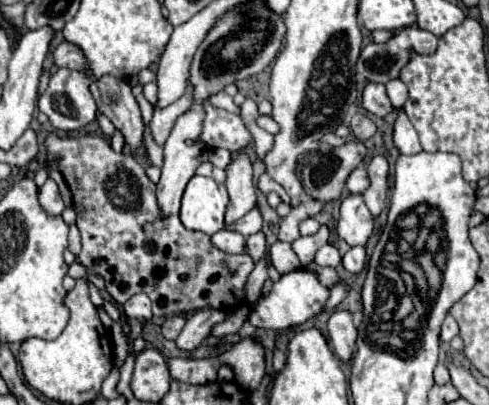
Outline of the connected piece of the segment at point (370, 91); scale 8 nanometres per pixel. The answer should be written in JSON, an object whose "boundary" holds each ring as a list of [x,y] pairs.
{"boundary":[[[369,83],[365,87],[365,91],[363,91],[363,107],[369,113],[377,115],[377,117],[385,117],[391,111],[397,111],[397,113],[401,111],[401,109],[391,105],[391,101],[389,101],[389,97],[385,93],[385,85],[381,85],[381,83]]]}

